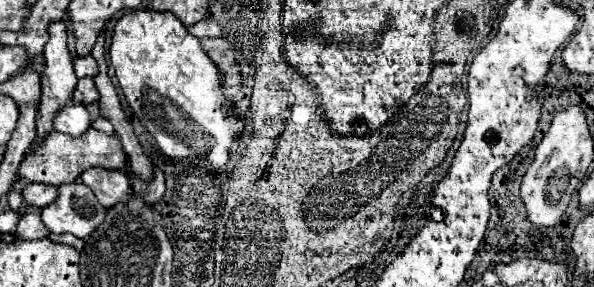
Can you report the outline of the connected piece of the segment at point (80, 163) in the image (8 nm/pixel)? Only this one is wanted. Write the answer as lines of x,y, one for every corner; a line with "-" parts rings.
89,128
83,136
47,136
35,152
31,148
27,150
27,156
23,156
23,164
19,164
19,178
25,182
41,182
51,186
61,186
65,182
73,182
83,170
91,166
121,170
125,168
125,152
121,148
121,142
117,136
103,134
99,130

